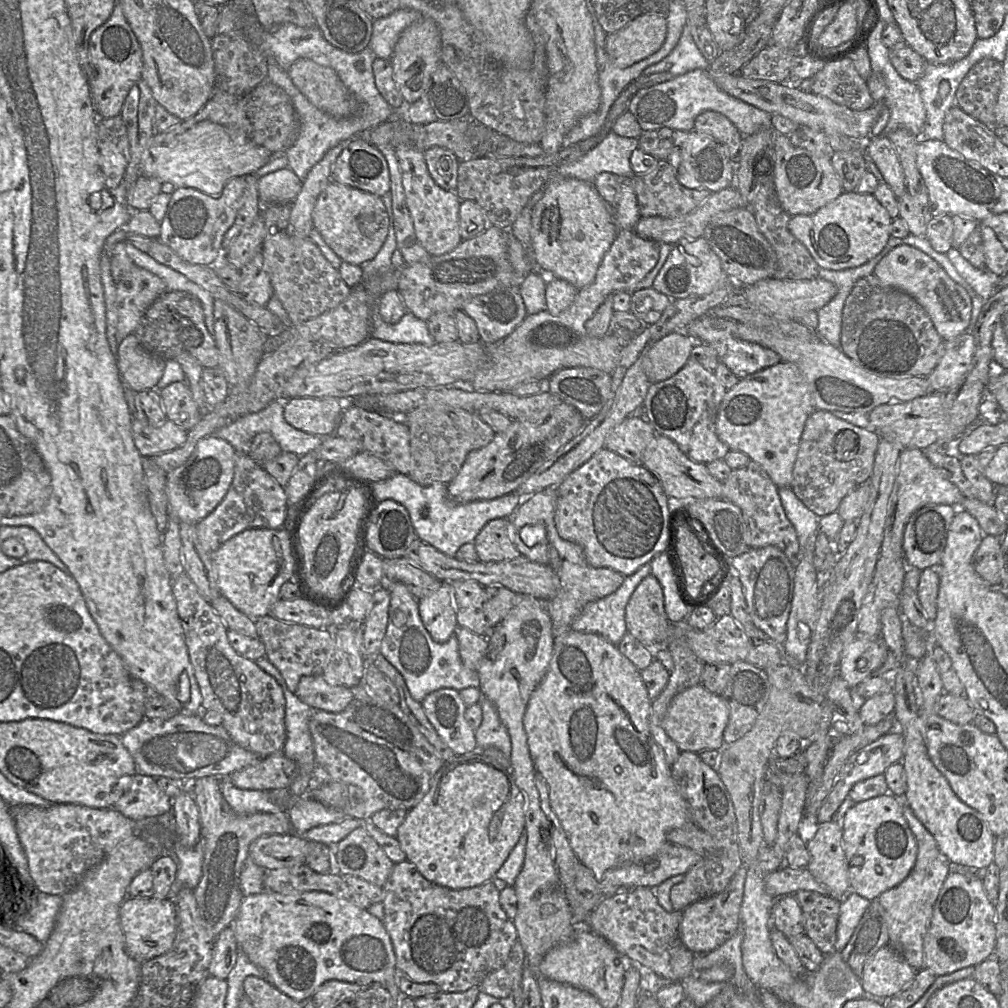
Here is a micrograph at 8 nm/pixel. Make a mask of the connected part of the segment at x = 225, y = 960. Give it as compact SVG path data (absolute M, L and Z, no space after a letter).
M231 925L215 939L208 973L210 976L226 980L234 968L238 957L238 944Z

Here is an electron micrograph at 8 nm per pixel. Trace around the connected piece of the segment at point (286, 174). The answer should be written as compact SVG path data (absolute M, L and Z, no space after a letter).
M282 169L258 179L258 195L264 206L293 203L302 189L302 181L289 169Z

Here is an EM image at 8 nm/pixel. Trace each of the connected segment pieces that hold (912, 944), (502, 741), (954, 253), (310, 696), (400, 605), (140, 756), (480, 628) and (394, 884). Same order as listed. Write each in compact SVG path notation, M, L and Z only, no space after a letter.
M903 802L903 815L917 842L916 861L909 875L900 884L882 893L877 900L885 913L889 934L888 945L915 971L919 971L924 969L923 939L930 923L933 906L953 865L905 802Z
M481 698L482 722L475 730L478 749L495 747L508 756L511 752L511 740L506 727L501 722L495 706L486 698Z
M951 247L946 254L960 276L985 302L999 288L1000 276L988 269L974 267L960 254L957 248Z
M322 674L303 676L294 694L313 710L331 713L343 711L353 699L350 688L329 684Z
M388 582L387 585L380 584L380 586L386 586L390 591L388 624L380 647L380 654L401 674L412 698L421 703L429 693L441 688L451 688L459 692L465 688L478 687L477 670L463 665L459 655L458 640L454 634L443 643L435 642L422 623L418 600L407 587L401 582Z
M176 714L166 720L145 718L120 737L135 762L137 773L155 779L169 778L178 783L189 783L208 776L228 777L236 771L257 763L262 758L237 744L222 725L206 724L201 714L191 716Z
M469 580L454 581L451 586L457 625L482 637L488 637L492 627L488 624L483 610L484 587Z
M406 860L394 865L389 878L382 888L384 890L384 900L382 902L384 906L383 924L392 941L396 956L397 973L408 977L415 983L434 983L438 985L442 992L464 992L472 987L478 987L489 973L504 966L513 944L518 940L516 927L501 907L499 902L500 891L492 881L471 888L449 889L425 879L415 865Z

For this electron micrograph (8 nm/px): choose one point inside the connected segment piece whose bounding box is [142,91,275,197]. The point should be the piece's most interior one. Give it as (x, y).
(204, 152)

